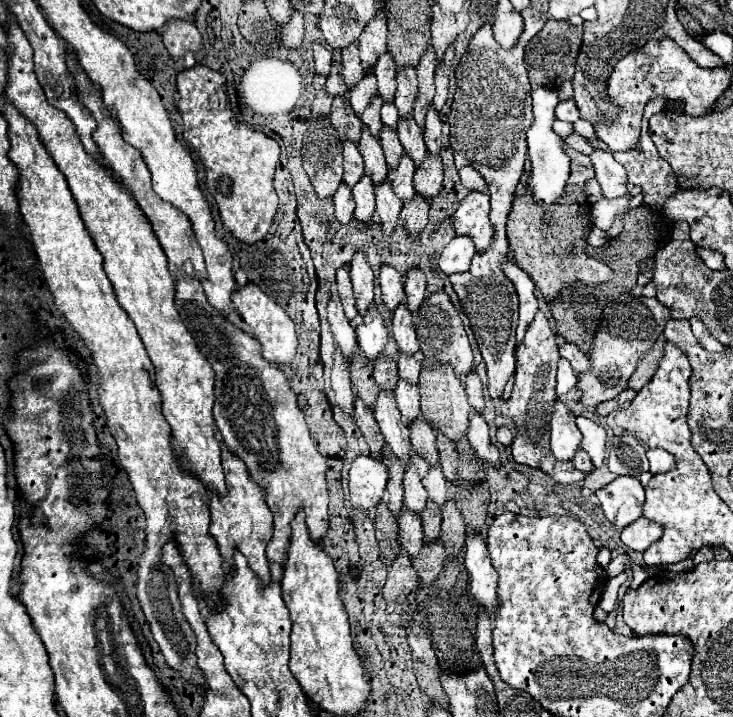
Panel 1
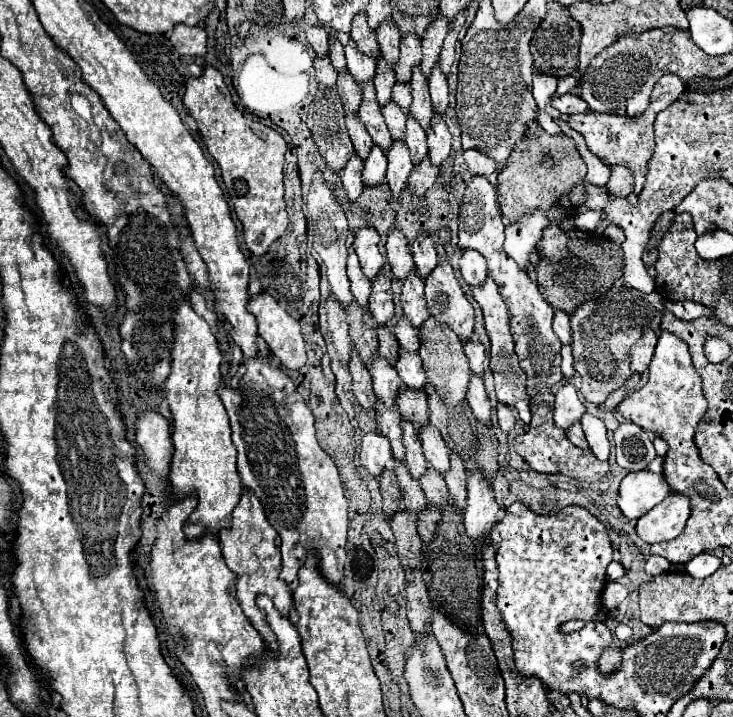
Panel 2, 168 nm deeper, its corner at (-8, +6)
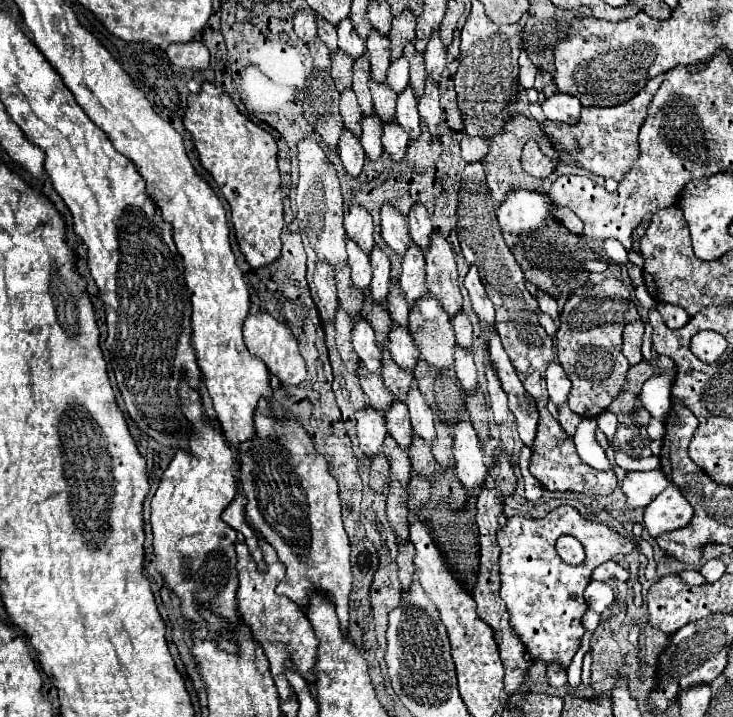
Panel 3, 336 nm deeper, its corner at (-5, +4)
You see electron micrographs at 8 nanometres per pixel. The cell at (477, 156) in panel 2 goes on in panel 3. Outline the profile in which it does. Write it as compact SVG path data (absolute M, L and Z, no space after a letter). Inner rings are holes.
M465 136L461 140L461 158L465 162L483 162L485 152L489 152L489 144L479 136Z

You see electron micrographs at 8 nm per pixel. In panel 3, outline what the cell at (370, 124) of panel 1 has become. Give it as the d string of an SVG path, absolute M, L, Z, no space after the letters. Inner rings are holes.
M371 30L367 40L367 52L371 62L371 78L377 84L385 84L385 74L391 64L391 52L389 52L389 40L381 36L377 30Z

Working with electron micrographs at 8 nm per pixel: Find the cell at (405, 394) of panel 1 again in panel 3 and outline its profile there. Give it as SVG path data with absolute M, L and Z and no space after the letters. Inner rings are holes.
M395 324L391 326L387 350L391 352L391 358L395 360L395 364L401 370L405 370L405 372L415 370L417 360L419 360L419 352L417 352L417 346L413 344L413 338L409 336L409 332L405 328L395 328Z

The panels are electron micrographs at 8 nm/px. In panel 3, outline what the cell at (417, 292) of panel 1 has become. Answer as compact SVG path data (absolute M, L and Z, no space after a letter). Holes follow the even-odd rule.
M415 204L409 212L409 234L411 234L411 242L417 244L421 248L421 252L425 254L429 250L429 242L431 242L431 234L433 234L433 226L431 220L427 216L425 206Z

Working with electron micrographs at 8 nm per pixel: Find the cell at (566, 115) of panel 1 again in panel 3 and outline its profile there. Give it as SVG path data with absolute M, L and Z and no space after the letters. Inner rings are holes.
M555 94L551 98L547 98L541 104L547 120L553 122L567 122L567 124L575 124L579 120L579 112L581 112L581 102L569 94Z

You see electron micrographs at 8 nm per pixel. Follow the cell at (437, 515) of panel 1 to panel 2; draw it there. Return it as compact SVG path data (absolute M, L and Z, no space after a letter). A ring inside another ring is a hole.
M428 466L424 478L420 478L422 482L422 488L426 492L426 500L428 504L434 504L434 506L446 506L448 500L450 500L450 494L448 494L448 488L446 488L446 482L442 478L442 474L436 474L436 470L432 470L432 466Z

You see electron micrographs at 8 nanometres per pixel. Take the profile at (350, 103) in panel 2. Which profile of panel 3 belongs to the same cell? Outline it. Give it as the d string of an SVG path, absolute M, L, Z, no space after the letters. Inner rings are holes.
M345 52L331 54L331 82L337 92L343 92L345 88L351 88L351 74L353 74L353 58L349 58Z

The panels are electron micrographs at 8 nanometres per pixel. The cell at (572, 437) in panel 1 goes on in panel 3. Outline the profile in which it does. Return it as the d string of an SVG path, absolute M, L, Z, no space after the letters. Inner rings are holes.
M557 362L549 364L547 368L547 392L557 408L561 408L567 402L567 396L571 392L571 382L567 380L563 368Z

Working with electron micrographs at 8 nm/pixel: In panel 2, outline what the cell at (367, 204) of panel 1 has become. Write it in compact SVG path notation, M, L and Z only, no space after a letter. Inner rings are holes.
M372 146L368 158L366 158L366 166L364 166L364 174L362 180L368 186L376 186L384 180L384 170L386 170L386 156L384 150L380 150L380 146Z

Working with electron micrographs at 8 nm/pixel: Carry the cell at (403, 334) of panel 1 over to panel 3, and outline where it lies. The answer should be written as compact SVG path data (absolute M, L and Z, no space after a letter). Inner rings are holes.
M411 244L409 252L405 252L405 256L403 256L403 272L399 278L399 286L409 304L415 304L415 300L419 300L427 294L425 258L421 256L421 250L415 244Z

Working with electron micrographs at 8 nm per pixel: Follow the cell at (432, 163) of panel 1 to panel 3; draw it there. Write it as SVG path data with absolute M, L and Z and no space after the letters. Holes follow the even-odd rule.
M427 78L427 84L425 84L425 96L419 100L419 116L421 116L421 122L427 126L427 130L431 134L431 140L437 140L439 122L441 122L439 90L429 78Z

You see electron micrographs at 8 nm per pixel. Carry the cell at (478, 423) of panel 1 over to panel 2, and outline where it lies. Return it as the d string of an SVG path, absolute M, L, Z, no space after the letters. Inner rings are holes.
M472 374L472 382L468 384L468 404L472 408L472 412L476 414L476 418L482 422L482 424L490 424L490 400L488 400L488 394L484 390L484 380L478 376L478 374Z

